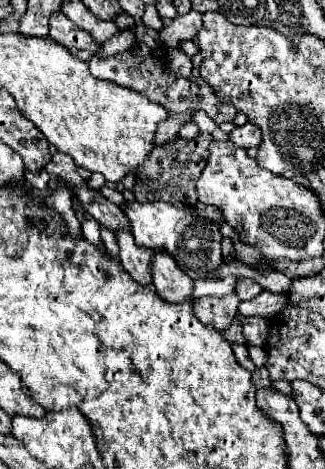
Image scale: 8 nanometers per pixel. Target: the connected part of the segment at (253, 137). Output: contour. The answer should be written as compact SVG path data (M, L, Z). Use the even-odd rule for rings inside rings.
M245 123L243 127L235 127L229 133L229 141L233 141L237 147L243 147L243 149L257 147L261 143L261 129L253 123Z

